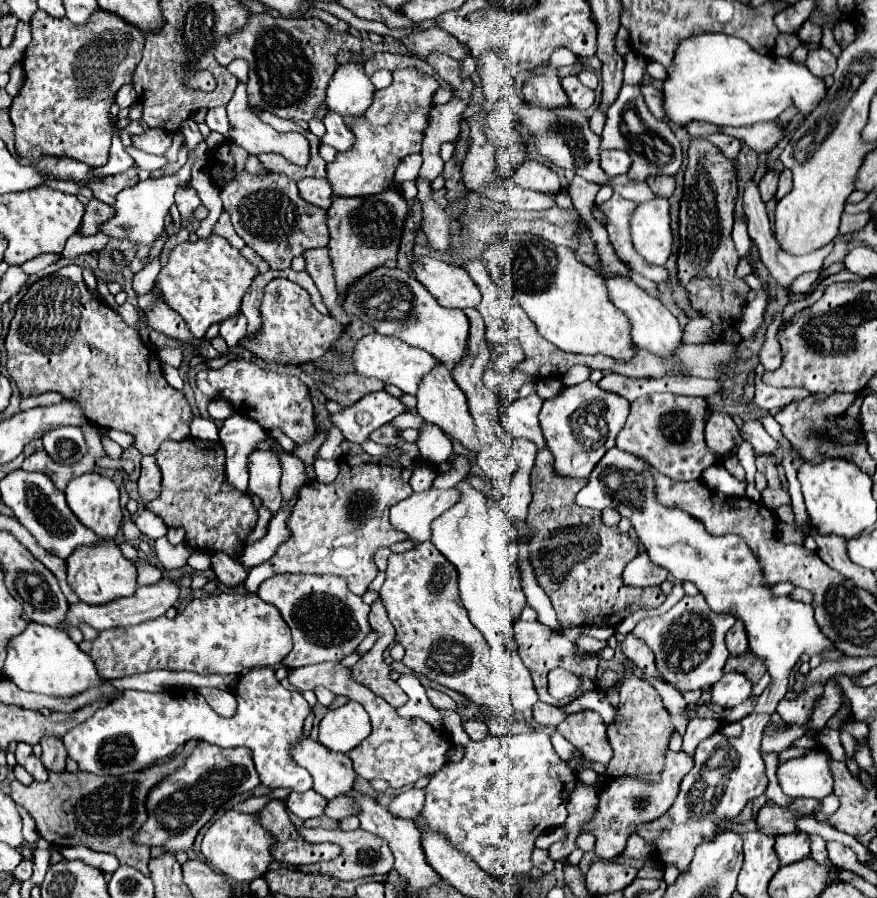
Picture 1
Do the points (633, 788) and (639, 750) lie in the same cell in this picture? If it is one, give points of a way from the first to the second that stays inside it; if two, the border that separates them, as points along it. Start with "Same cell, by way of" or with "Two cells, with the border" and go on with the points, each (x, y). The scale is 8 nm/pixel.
Two cells, with the border (613, 778), (643, 778), (650, 783), (660, 782), (661, 772), (664, 770), (665, 767), (665, 756), (667, 755), (667, 752), (669, 750)

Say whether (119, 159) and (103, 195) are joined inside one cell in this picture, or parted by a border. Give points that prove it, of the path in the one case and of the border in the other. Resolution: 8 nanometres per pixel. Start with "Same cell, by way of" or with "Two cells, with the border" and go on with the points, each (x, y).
Two cells, with the border (93, 180), (119, 175), (120, 173), (128, 171), (128, 169), (133, 169), (135, 166), (137, 166)

